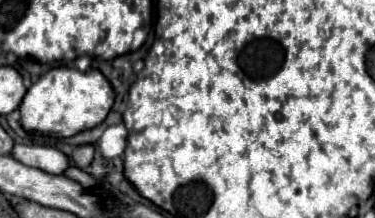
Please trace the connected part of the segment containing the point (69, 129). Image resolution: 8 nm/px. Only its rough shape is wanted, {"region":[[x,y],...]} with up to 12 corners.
{"region":[[53,67],[19,105],[25,131],[59,139],[99,125],[113,87],[99,69]]}

